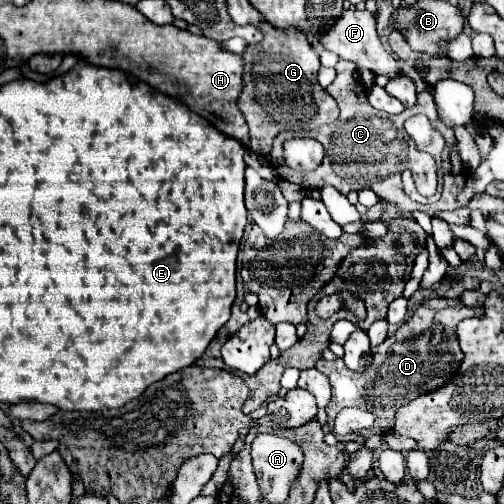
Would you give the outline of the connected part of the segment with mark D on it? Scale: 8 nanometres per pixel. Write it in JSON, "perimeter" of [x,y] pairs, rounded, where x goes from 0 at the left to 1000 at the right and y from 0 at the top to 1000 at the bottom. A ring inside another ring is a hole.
{"perimeter":[[[891,589],[851,593],[847,605],[835,605],[831,613],[839,617],[831,621],[835,649],[823,653],[827,685],[815,673],[788,677],[780,669],[768,669],[756,685],[736,688],[740,720],[724,728],[720,736],[688,732],[681,712],[665,712],[665,716],[637,712],[625,724],[629,736],[649,740],[661,768],[661,792],[645,812],[653,827],[653,843],[657,843],[657,831],[681,808],[720,808],[744,819],[748,835],[756,839],[752,855],[768,859],[772,851],[780,851],[784,815],[800,800],[839,784],[843,776],[863,776],[863,768],[879,768],[879,760],[887,760],[887,752],[903,744],[903,736],[911,732],[911,720],[919,716],[919,696],[907,673],[907,641],[923,629],[958,629],[962,613],[954,605],[927,609],[915,601],[915,593],[891,593]]]}

